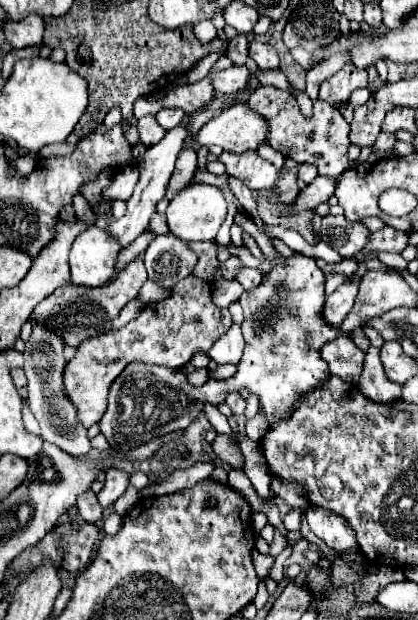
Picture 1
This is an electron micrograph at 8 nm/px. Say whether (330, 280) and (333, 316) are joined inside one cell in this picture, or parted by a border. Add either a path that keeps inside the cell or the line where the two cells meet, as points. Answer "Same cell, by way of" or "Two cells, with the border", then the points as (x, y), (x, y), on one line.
Two cells, with the border (326, 296), (331, 295), (331, 293), (333, 293), (333, 291), (335, 291), (337, 287), (340, 287), (341, 285), (343, 285), (343, 283), (349, 281)

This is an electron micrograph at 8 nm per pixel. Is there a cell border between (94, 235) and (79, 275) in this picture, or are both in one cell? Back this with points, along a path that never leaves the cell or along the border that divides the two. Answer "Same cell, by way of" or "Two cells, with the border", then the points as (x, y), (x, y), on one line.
Same cell, by way of (97, 248)

